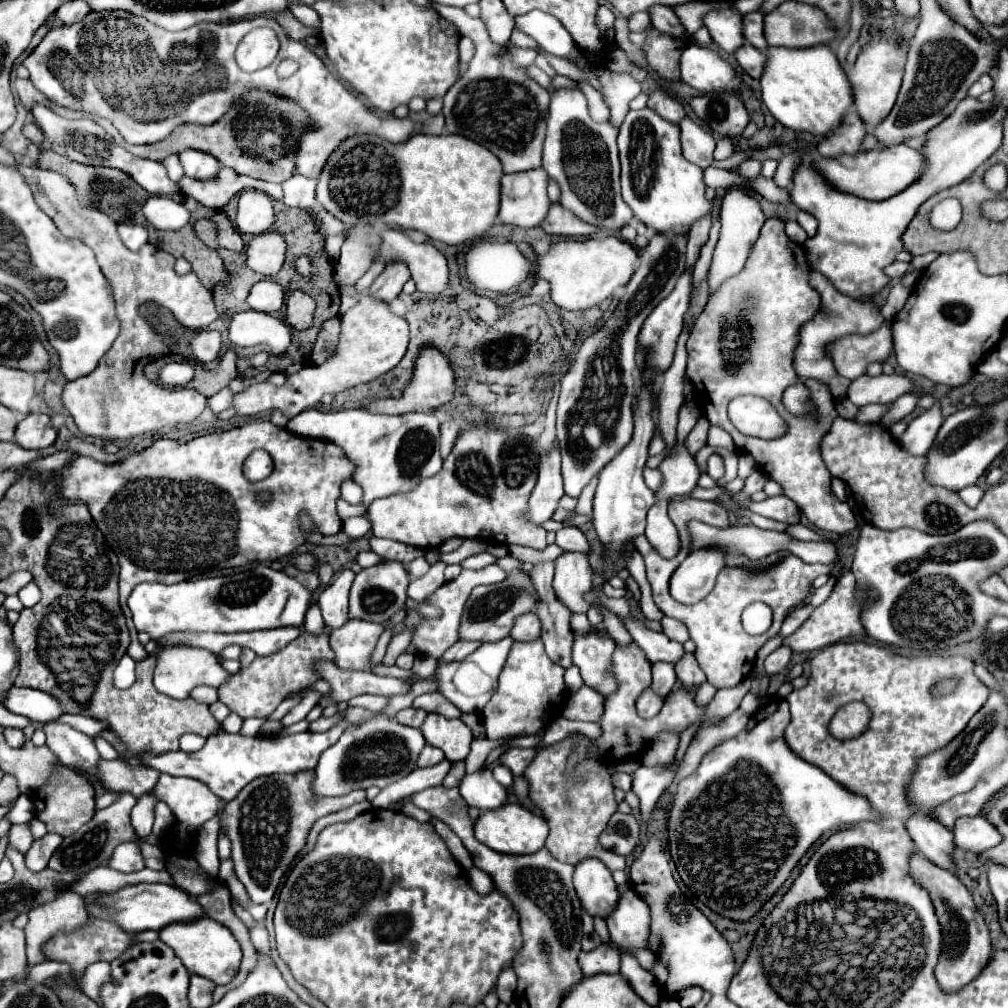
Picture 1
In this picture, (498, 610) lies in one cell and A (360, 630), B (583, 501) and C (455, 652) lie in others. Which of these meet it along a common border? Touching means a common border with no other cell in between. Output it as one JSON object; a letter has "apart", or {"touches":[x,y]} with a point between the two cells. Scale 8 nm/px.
{"A":"apart","B":"apart","C":{"touches":[472,640]}}

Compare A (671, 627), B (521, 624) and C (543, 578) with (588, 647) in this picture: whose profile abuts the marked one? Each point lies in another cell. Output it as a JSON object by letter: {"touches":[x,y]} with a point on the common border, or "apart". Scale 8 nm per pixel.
{"A":"apart","B":"apart","C":{"touches":[571,650]}}

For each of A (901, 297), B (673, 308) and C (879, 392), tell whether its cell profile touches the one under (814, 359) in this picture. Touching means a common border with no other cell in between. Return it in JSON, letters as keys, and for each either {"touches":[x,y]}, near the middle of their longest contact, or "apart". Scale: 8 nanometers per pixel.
{"A":{"touches":[881,313]},"B":"apart","C":{"touches":[847,388]}}

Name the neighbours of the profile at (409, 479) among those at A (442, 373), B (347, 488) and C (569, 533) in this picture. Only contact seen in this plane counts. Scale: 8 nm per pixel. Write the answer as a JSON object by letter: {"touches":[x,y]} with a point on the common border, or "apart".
{"A":{"touches":[396,413]},"B":{"touches":[362,495]},"C":"apart"}

